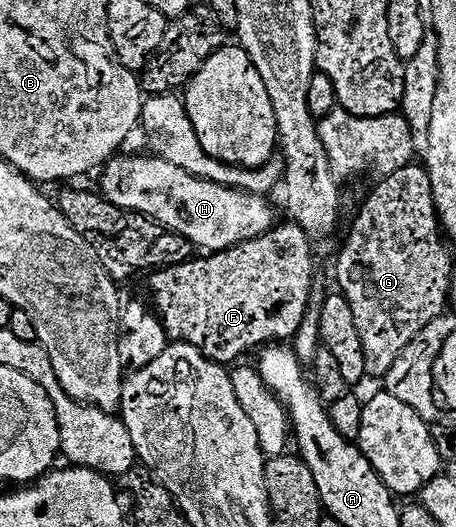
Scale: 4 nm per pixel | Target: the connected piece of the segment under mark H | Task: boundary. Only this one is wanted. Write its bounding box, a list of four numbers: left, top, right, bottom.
[101,154,277,253]

